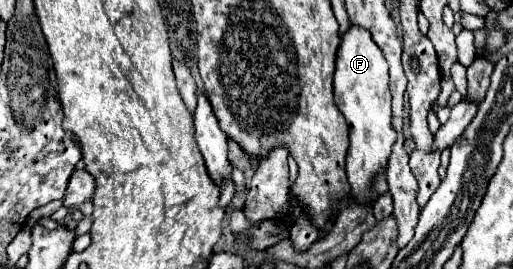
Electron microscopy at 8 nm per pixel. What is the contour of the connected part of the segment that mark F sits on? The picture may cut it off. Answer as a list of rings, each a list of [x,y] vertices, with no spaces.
[[[350,24],[346,34],[340,38],[336,52],[334,70],[334,102],[342,116],[346,118],[350,130],[350,148],[346,156],[345,171],[352,180],[354,200],[366,200],[372,194],[372,180],[380,168],[386,168],[388,154],[392,152],[392,142],[396,132],[392,130],[392,106],[388,88],[388,64],[380,48],[372,40],[370,32]]]

